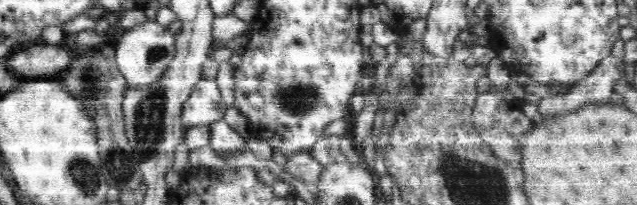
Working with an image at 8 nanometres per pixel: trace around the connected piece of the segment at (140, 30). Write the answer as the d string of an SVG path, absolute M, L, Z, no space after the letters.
M146 21L142 25L124 31L115 47L116 63L121 74L131 86L150 86L161 78L164 70L175 58L175 35L156 21Z

